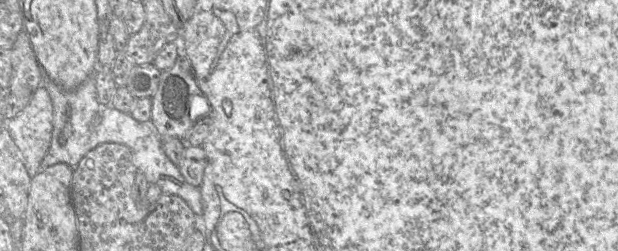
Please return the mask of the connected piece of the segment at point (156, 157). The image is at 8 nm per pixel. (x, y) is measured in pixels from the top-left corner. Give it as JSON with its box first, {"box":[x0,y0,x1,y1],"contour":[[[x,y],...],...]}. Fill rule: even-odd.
{"box":[41,74,203,215],"contour":[[[43,74],[42,85],[46,88],[53,104],[53,132],[50,147],[41,162],[41,169],[58,163],[65,163],[75,168],[82,158],[91,150],[103,143],[119,143],[127,146],[133,156],[138,172],[145,175],[148,182],[157,184],[165,195],[177,195],[187,202],[196,215],[202,215],[203,205],[200,187],[189,184],[178,166],[166,156],[160,141],[160,135],[152,123],[141,123],[130,114],[123,113],[111,105],[101,106],[97,100],[94,74],[72,91],[63,90],[57,83]],[[67,110],[70,116],[67,116]],[[69,122],[73,134],[65,145],[59,143],[59,137]]]}

